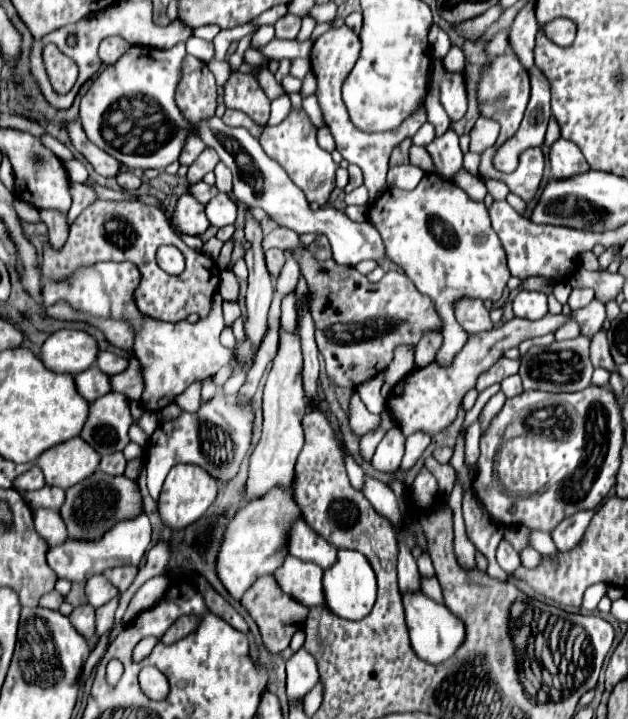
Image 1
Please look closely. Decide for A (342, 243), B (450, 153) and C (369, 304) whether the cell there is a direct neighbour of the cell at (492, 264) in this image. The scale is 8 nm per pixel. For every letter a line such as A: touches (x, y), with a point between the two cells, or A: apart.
A: touches (384, 247)
B: touches (443, 177)
C: touches (424, 294)

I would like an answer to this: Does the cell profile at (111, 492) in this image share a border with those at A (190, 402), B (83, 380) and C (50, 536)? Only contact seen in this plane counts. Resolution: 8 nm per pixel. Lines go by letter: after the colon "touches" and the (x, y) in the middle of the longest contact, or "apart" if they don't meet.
A: apart
B: apart
C: touches (64, 523)

